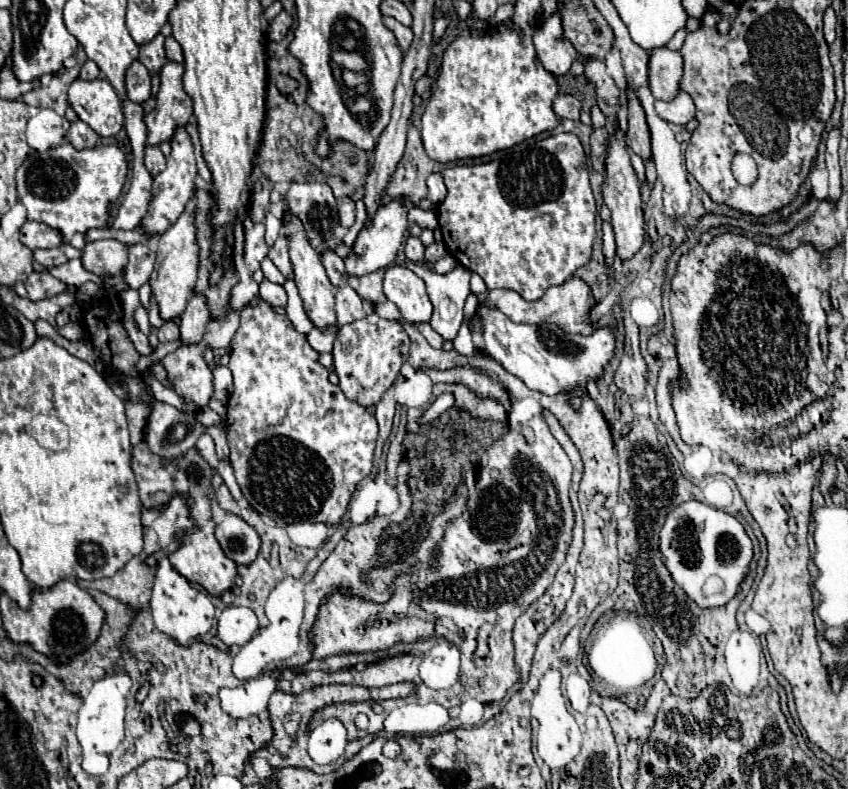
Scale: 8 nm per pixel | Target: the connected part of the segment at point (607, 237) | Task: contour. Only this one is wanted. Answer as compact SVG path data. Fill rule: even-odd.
M603 222L603 254L605 254L605 262L613 264L613 260L615 260L615 238L613 238L613 228L609 222Z

